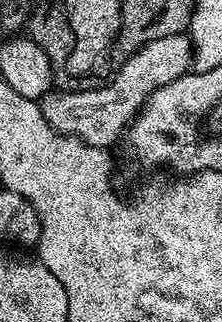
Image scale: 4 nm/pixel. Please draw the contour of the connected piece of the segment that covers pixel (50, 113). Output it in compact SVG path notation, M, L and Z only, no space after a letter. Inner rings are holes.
M185 32L177 33L176 35L164 35L164 39L154 39L152 43L146 43L137 49L120 67L118 74L115 77L111 77L99 89L89 89L79 93L54 91L43 97L40 102L42 113L55 131L76 136L92 147L105 148L113 146L113 141L121 133L123 136L129 130L134 118L145 107L147 98L150 98L160 87L164 87L168 83L180 79L185 73L191 72L193 59L194 46Z

